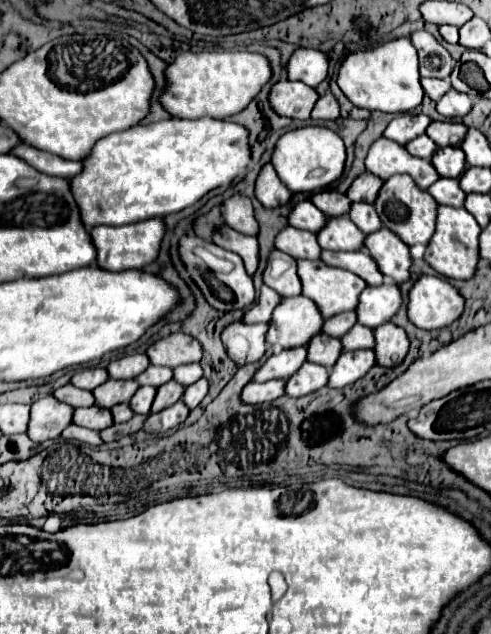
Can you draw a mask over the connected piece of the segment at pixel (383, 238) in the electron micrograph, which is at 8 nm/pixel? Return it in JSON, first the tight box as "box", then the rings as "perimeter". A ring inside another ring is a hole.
{"box":[364,227,410,283],"perimeter":[[[382,227],[380,231],[370,233],[364,245],[386,277],[392,277],[396,283],[406,283],[410,279],[410,249],[398,239],[396,233],[390,233],[390,229]]]}

